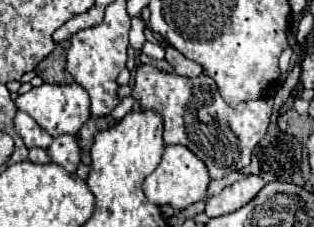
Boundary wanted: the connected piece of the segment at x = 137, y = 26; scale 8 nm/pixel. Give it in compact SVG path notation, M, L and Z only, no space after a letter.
M140 16L132 18L132 48L135 50L141 50L144 42L146 42L146 38L144 38L144 26L146 24L144 24L144 20Z

